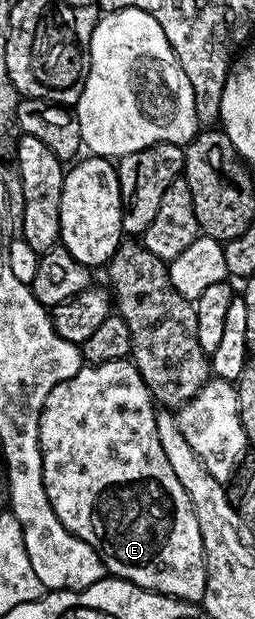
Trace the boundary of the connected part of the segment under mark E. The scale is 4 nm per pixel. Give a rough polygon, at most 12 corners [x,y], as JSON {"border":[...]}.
{"border":[[133,360],[40,415],[42,478],[107,574],[201,603],[206,556]]}

